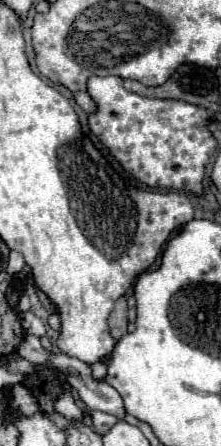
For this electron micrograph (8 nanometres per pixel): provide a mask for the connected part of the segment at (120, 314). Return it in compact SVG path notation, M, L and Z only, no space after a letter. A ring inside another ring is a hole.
M121 297L115 303L115 309L111 311L111 317L109 317L109 329L115 339L121 339L127 333L127 301L125 301L125 297Z

